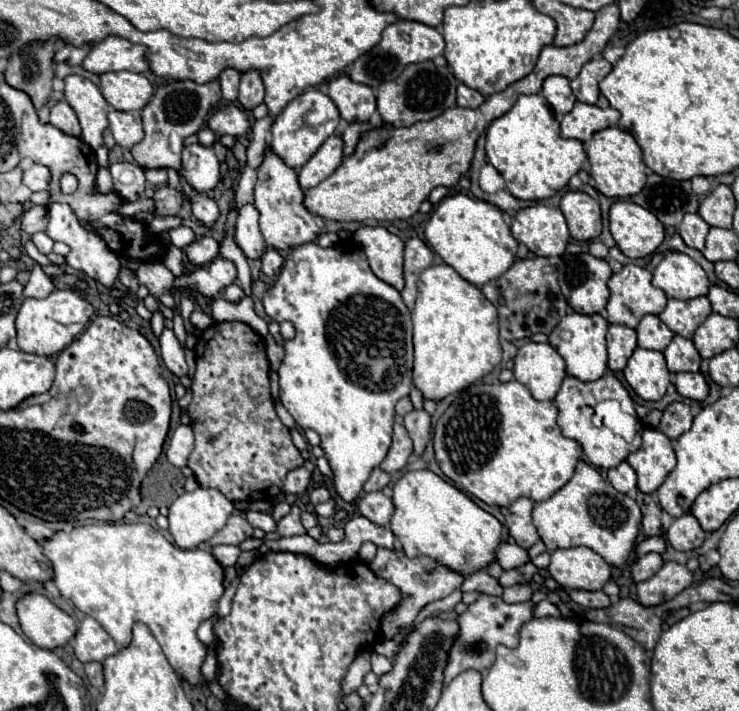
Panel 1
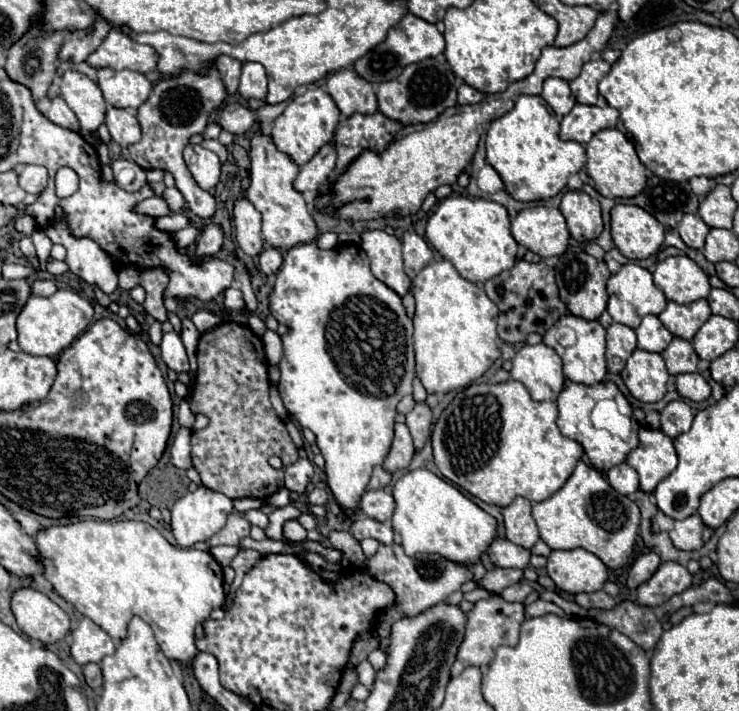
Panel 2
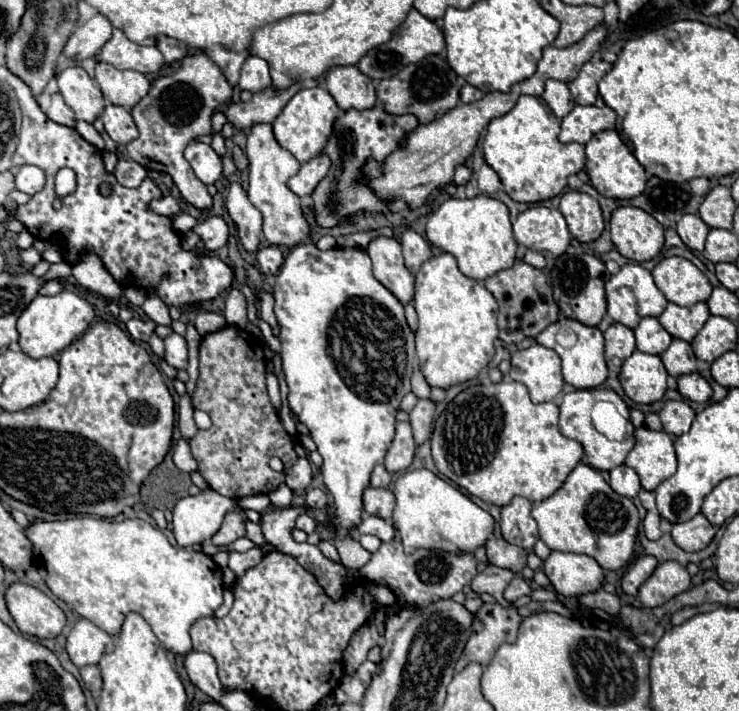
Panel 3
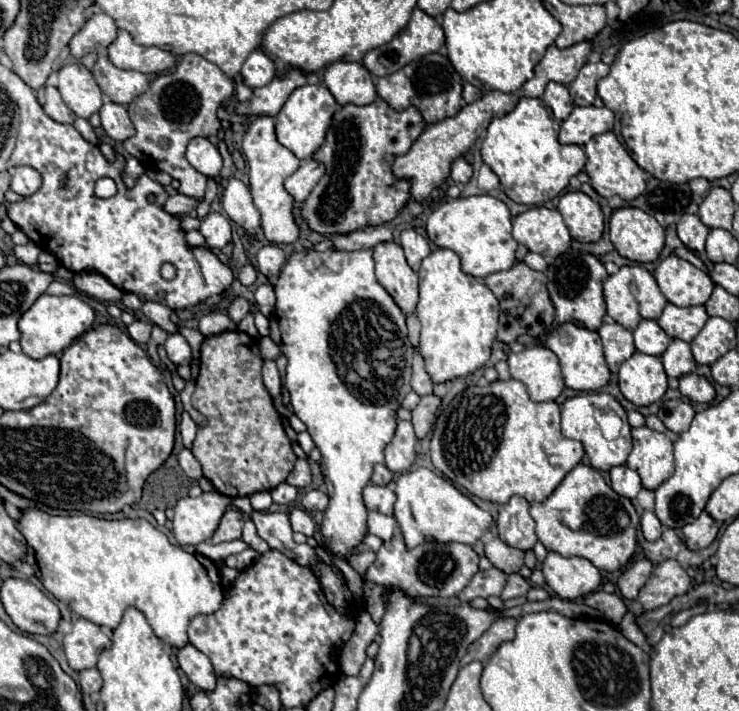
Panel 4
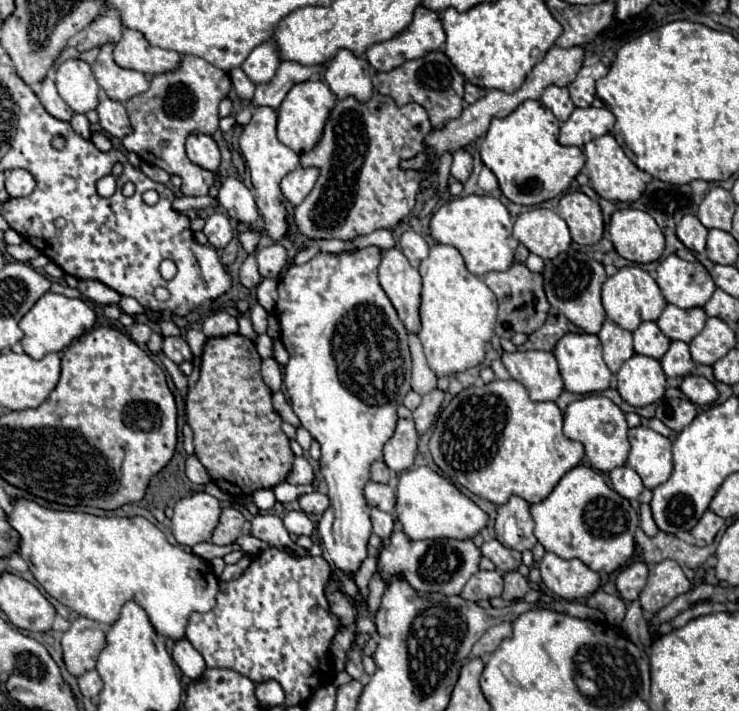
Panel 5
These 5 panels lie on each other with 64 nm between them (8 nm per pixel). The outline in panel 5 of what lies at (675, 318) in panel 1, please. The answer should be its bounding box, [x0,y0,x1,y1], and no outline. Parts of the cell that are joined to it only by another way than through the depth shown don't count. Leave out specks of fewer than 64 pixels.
[656,304,708,342]

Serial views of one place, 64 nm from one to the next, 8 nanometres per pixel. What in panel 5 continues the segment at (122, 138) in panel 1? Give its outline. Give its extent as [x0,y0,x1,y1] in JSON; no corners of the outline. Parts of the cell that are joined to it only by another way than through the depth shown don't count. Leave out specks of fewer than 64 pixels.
[96,96,132,138]

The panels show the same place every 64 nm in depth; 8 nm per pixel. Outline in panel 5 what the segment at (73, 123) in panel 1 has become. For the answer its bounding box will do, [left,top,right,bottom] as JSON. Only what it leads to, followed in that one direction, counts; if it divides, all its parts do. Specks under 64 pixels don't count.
[40,80,74,122]

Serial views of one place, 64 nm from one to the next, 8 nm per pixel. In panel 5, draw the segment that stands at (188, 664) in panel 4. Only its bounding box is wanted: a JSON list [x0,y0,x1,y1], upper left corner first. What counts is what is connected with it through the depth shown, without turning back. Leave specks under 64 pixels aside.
[172,638,206,682]

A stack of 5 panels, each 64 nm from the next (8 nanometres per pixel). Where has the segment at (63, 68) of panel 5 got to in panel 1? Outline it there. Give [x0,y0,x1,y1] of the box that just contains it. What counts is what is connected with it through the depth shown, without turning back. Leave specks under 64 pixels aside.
[64,76,108,150]

